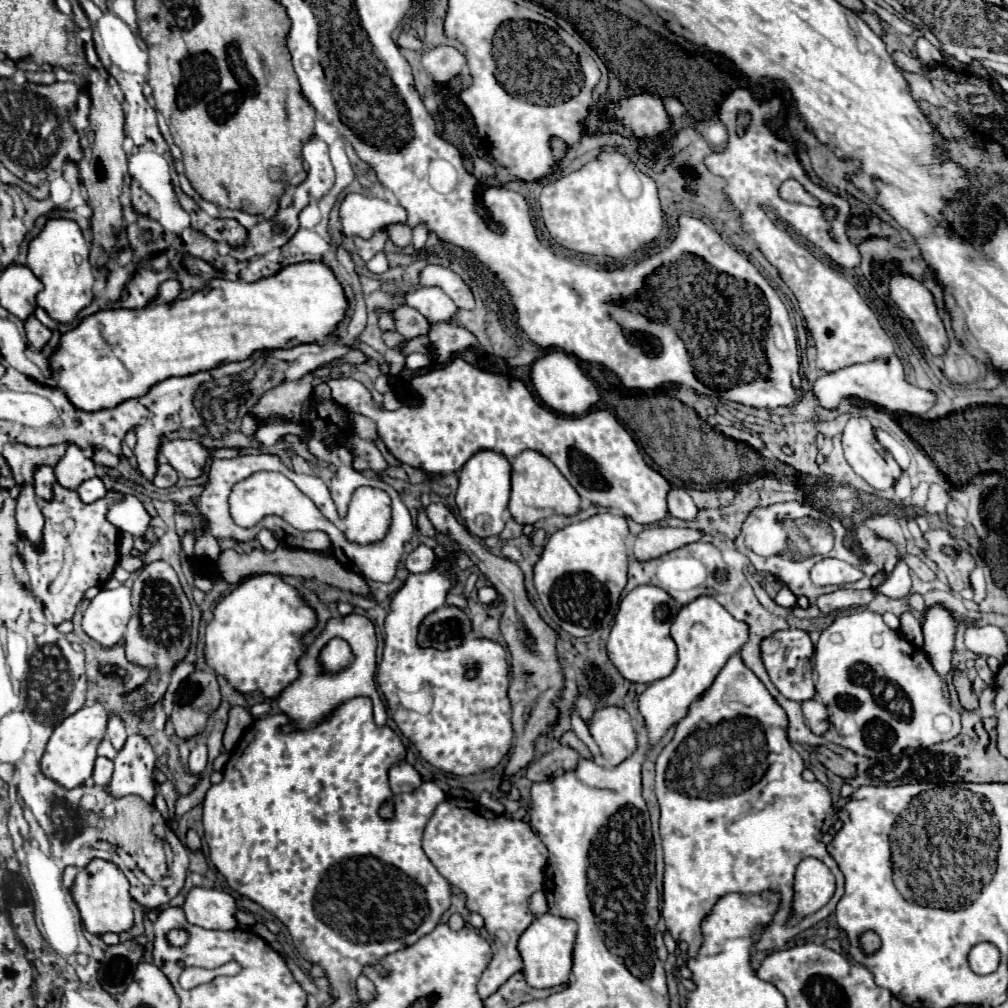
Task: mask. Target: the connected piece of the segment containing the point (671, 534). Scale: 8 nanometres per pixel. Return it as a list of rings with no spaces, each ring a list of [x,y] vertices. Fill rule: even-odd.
[[[648,526],[634,536],[634,556],[638,560],[658,558],[670,550],[700,540],[704,534],[694,528],[670,528],[670,526]]]

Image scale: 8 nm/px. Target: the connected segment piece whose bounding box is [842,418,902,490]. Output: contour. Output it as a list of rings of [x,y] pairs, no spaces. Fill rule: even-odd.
[[[850,418],[842,434],[844,458],[852,470],[876,490],[888,490],[900,478],[896,460],[874,438],[872,424],[866,418]]]

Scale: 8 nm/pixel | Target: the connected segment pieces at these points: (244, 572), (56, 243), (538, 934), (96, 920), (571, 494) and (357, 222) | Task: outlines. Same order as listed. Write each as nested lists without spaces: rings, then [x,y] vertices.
[[[278,544],[278,548],[272,550],[272,552],[268,552],[268,550],[252,550],[250,554],[238,554],[236,550],[224,550],[220,554],[220,558],[218,558],[218,568],[220,568],[222,578],[226,582],[230,582],[230,584],[238,584],[238,582],[242,582],[244,578],[248,578],[252,574],[270,572],[270,574],[280,574],[280,576],[298,576],[298,578],[304,578],[304,580],[316,578],[316,580],[320,580],[324,584],[350,590],[350,592],[360,594],[364,598],[372,598],[366,580],[362,576],[356,576],[354,572],[344,570],[336,562],[336,558],[332,558],[332,556],[326,558],[326,556],[322,556],[318,552],[308,552],[308,550],[300,550],[300,548],[286,548],[282,544]]]
[[[54,218],[48,220],[38,238],[28,246],[28,268],[44,284],[44,290],[38,294],[38,306],[56,320],[70,324],[76,314],[92,302],[94,286],[94,268],[90,264],[90,248],[76,222]]]
[[[544,914],[536,918],[518,940],[518,950],[524,960],[524,976],[532,988],[552,988],[566,984],[572,972],[572,952],[576,944],[576,922]]]
[[[94,858],[88,866],[78,872],[78,880],[72,888],[72,898],[78,900],[78,910],[84,922],[84,928],[92,934],[106,934],[106,932],[126,932],[132,928],[132,896],[130,896],[130,882],[122,874],[122,870],[108,860]]]
[[[524,450],[512,462],[512,494],[508,510],[518,524],[534,524],[538,520],[550,518],[552,514],[564,514],[564,516],[578,514],[580,496],[546,456],[534,450]]]
[[[348,194],[340,204],[340,220],[344,236],[360,236],[366,240],[390,224],[406,222],[406,210],[386,200]]]

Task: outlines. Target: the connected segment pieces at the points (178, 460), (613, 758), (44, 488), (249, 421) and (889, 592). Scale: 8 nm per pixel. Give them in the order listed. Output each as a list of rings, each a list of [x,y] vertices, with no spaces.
[[[166,440],[160,452],[168,458],[168,464],[184,478],[198,478],[204,472],[208,456],[214,456],[214,458],[238,456],[236,450],[208,452],[202,444],[194,440]]]
[[[596,708],[588,730],[610,766],[618,766],[636,750],[636,732],[624,708]]]
[[[40,466],[34,474],[34,490],[36,496],[42,500],[52,500],[52,484],[56,482],[54,472],[50,466]]]
[[[246,412],[244,414],[244,418],[242,418],[242,426],[240,426],[240,430],[242,430],[242,434],[246,434],[246,436],[252,436],[256,430],[260,428],[260,422],[250,414],[250,412]]]
[[[900,560],[900,562],[896,564],[896,568],[888,574],[888,578],[884,580],[884,584],[880,584],[880,586],[876,588],[876,592],[878,592],[878,594],[884,594],[884,596],[888,596],[888,598],[898,600],[898,598],[908,598],[910,588],[912,588],[910,570],[908,570],[908,566]]]

